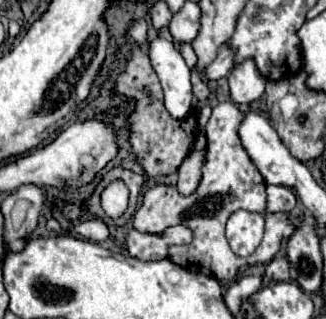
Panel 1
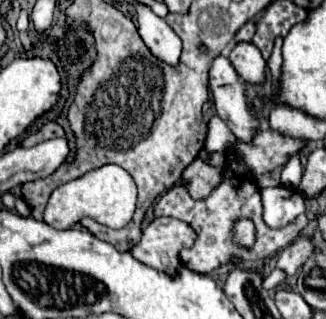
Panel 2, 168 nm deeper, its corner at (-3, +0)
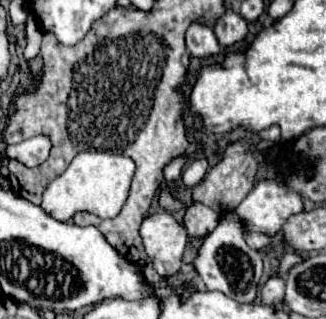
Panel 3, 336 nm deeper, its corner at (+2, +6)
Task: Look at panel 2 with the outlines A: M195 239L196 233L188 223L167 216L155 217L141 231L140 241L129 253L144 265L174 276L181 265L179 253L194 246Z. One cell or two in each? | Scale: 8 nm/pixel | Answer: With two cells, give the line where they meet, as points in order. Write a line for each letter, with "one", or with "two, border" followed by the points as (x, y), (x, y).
A: one

